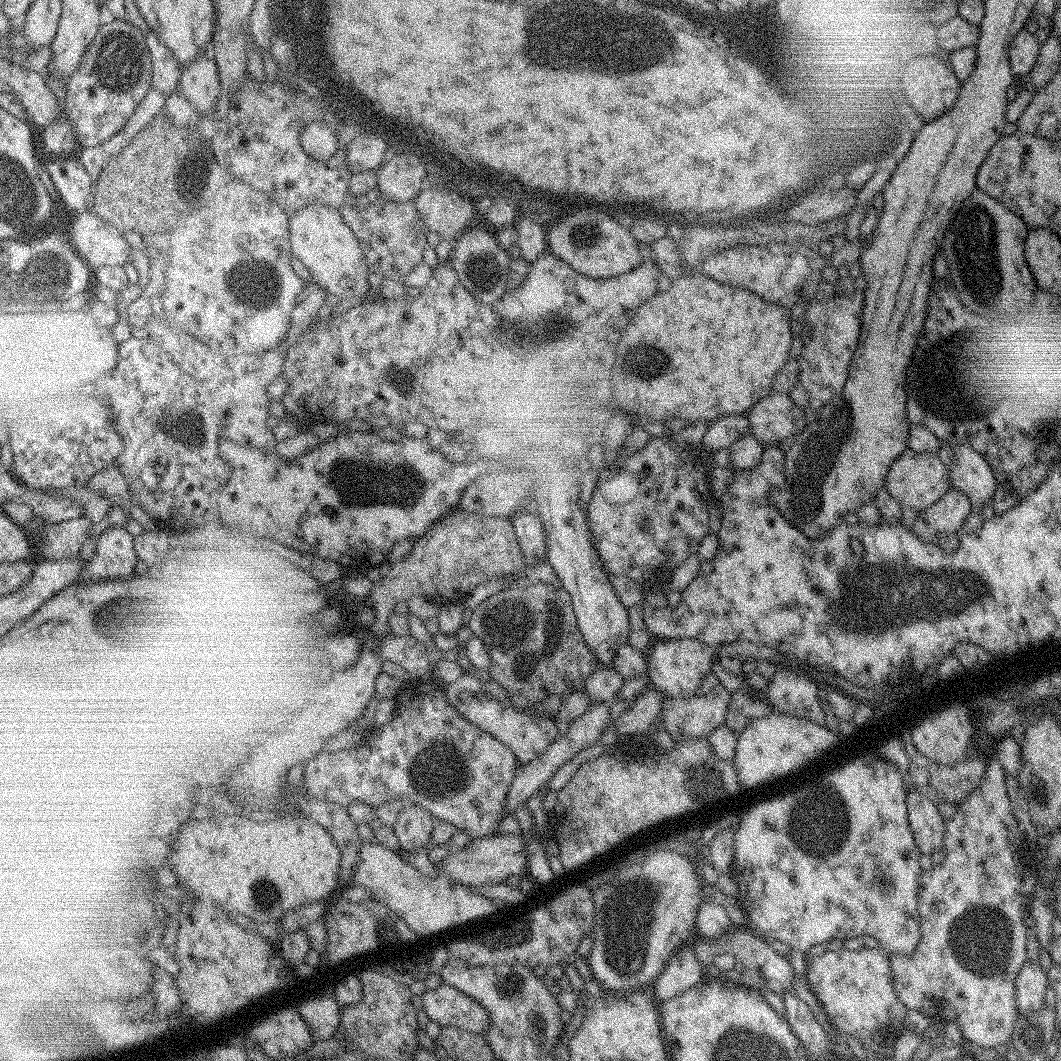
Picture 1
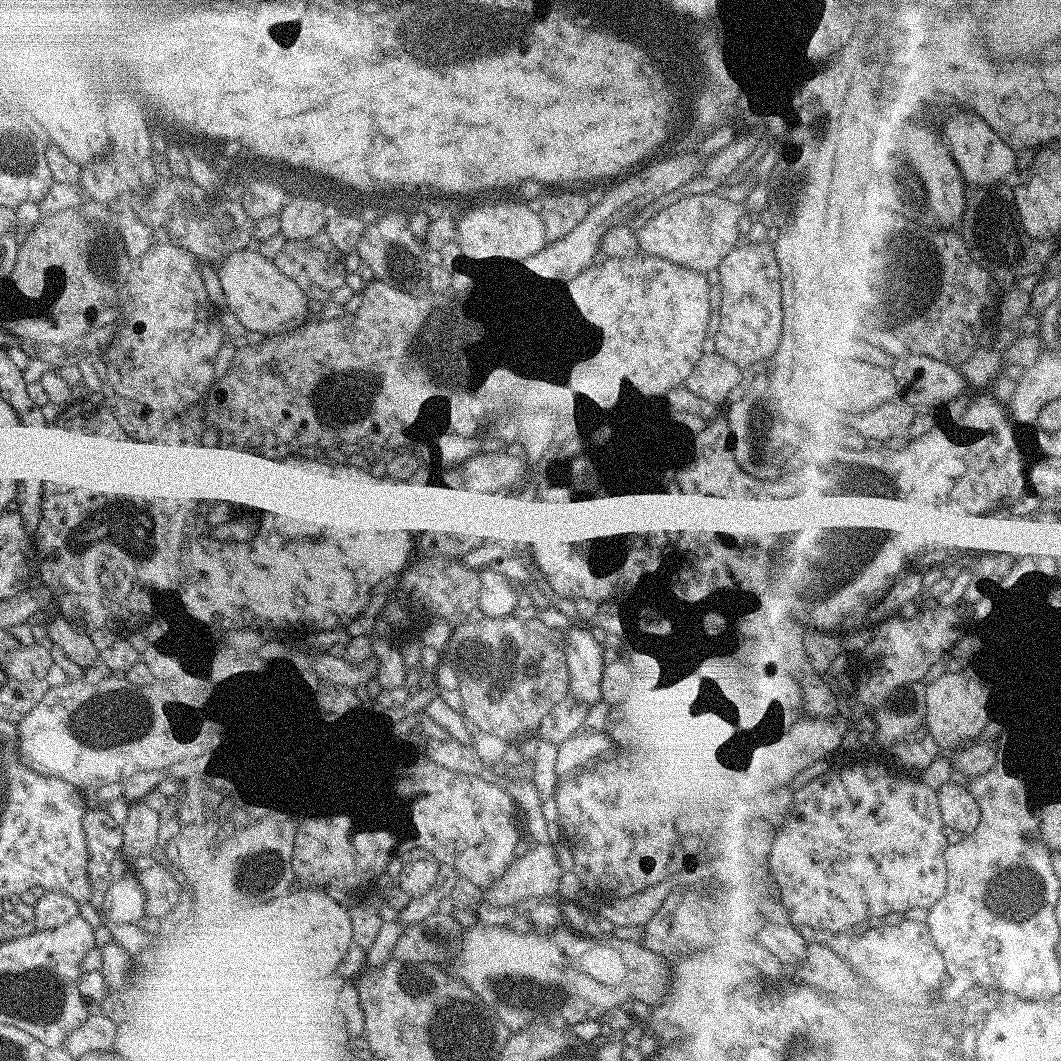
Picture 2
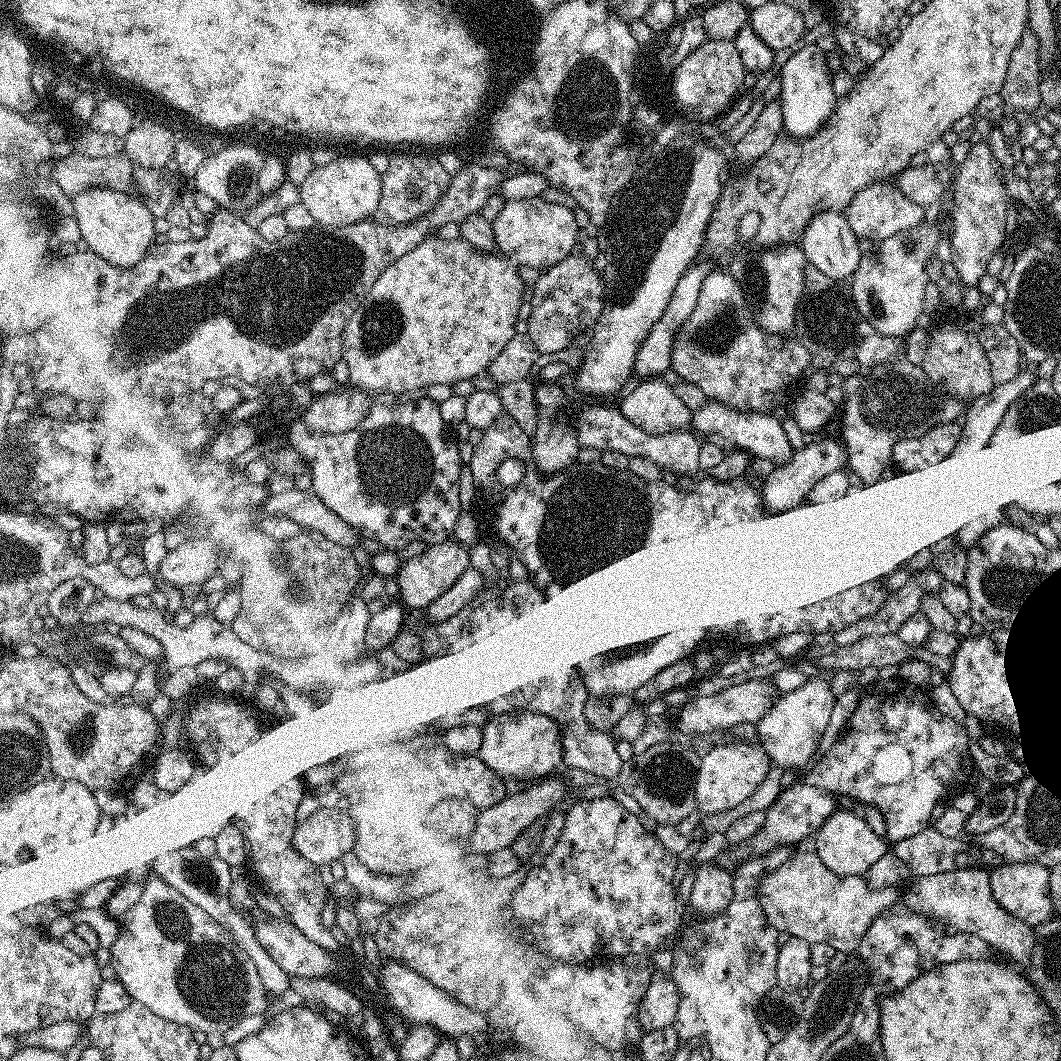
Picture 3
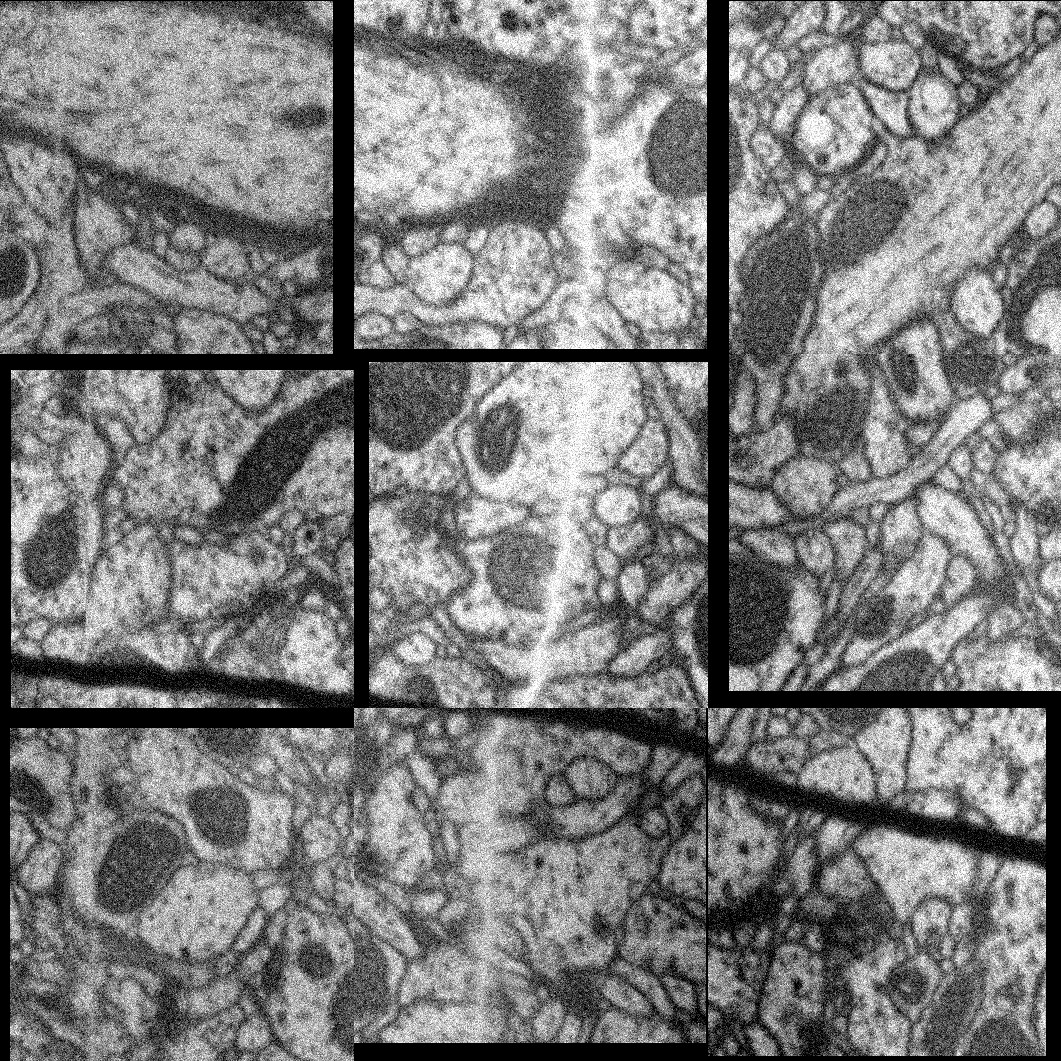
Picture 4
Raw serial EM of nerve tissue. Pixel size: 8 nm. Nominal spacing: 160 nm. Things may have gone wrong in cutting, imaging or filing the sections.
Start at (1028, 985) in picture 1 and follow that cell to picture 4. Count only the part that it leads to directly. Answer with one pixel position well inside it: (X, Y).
(930, 922)

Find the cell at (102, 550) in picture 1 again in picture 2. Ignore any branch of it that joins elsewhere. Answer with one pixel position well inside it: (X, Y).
(79, 649)

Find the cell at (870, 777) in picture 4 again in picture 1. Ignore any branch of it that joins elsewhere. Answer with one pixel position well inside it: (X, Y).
(939, 726)

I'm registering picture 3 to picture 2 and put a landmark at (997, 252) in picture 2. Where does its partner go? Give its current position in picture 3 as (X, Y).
(815, 320)

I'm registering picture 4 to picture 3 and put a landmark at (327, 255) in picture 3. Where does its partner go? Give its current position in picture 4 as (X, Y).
(430, 342)

